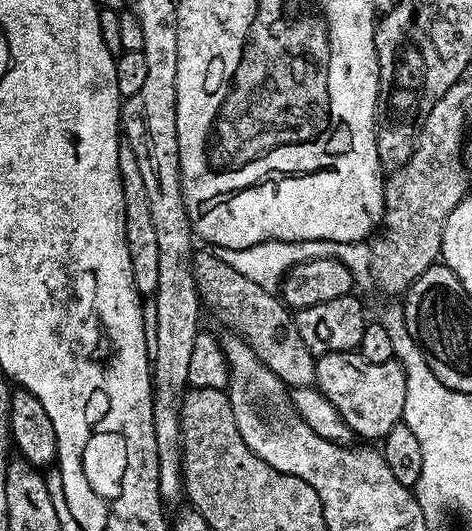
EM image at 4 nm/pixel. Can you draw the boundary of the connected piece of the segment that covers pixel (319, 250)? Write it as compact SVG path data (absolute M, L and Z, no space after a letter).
M267 240L259 244L251 244L251 248L220 248L219 253L223 261L231 264L247 280L255 280L259 288L267 288L276 291L284 282L286 274L294 270L299 264L316 258L334 258L343 264L354 274L359 276L359 282L365 286L374 285L373 270L369 267L370 251L360 242L328 242L327 240L303 240L302 242L284 242L283 240Z

